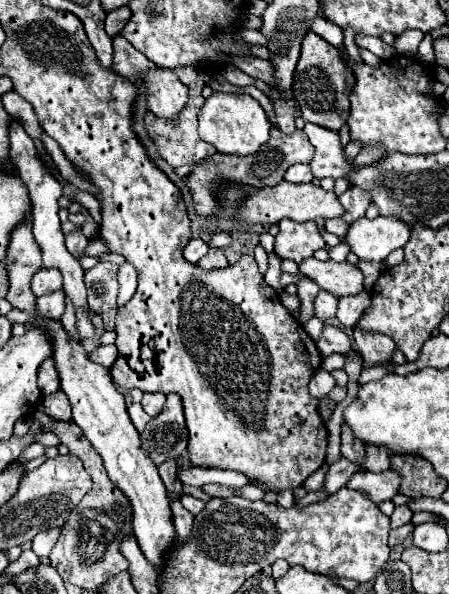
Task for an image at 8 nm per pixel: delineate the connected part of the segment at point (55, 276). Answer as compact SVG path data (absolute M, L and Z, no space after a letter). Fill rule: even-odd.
M55 268L39 270L31 280L31 290L35 296L45 296L45 294L57 292L61 288L63 288L63 278L61 278L61 272Z

